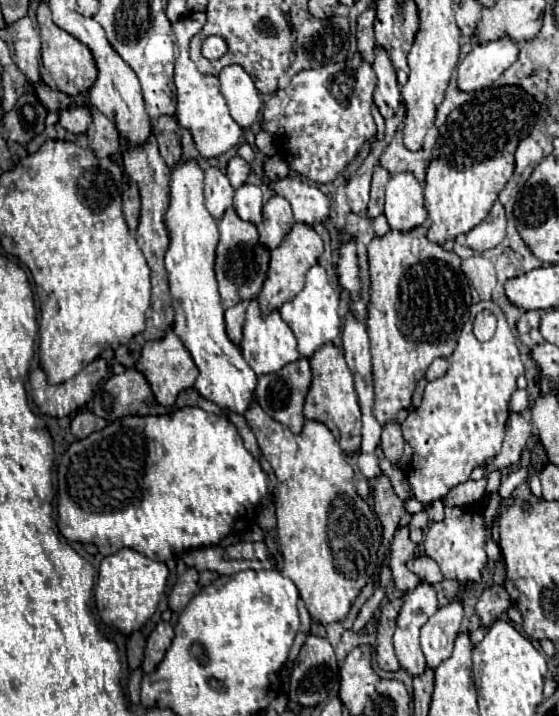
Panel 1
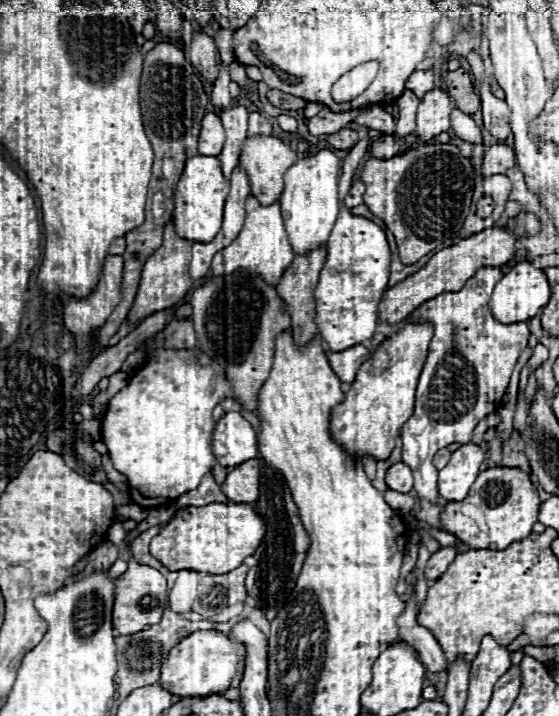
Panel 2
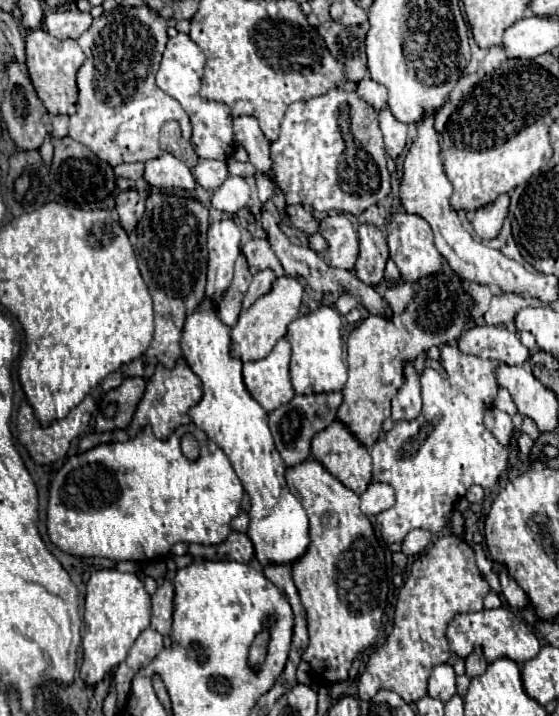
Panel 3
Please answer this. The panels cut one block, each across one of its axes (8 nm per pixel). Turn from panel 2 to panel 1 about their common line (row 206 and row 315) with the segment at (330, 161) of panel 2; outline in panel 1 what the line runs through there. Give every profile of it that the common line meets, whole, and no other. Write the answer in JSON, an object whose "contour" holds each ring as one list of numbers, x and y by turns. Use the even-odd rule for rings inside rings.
{"contour":[[314,264,306,274,304,288,278,308,282,320,292,328,298,340,298,352,304,358,310,358,322,344,332,342,340,334,340,314,338,314,338,292,330,286,326,270,320,264]]}

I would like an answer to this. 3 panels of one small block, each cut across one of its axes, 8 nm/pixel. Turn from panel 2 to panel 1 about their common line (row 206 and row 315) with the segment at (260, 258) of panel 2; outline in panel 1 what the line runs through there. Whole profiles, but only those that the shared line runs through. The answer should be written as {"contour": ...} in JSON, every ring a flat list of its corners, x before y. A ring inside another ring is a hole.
{"contour":[[250,300,250,304,248,304,246,322,244,322,244,338,242,338,240,348,242,348,244,360,256,372,256,376,276,372,282,366,286,366,288,362,294,362,300,358,298,348,296,348,296,338,294,338,290,326,280,318,280,314,276,310,264,314,258,300]]}

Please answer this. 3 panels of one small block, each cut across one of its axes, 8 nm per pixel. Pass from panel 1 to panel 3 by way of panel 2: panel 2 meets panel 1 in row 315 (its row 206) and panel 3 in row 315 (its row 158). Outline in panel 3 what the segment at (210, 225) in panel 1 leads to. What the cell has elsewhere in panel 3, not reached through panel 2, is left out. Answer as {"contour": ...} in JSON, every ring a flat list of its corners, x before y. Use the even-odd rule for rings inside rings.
{"contour":[[204,298,198,308,186,316,184,330,182,330,182,354,192,368,192,372,202,380,204,396,202,400,190,408,190,418,192,422,208,434,208,438,218,444,226,456,232,462,234,472,238,474,242,486,250,494,250,526,248,526,248,538,254,544,256,550,256,560,266,566,266,564,292,564,298,556,302,556,308,548,310,536,308,536,308,516,306,510,302,508,300,500,288,490,286,480,284,480,284,470,286,464,282,462,278,450,274,450,274,440,266,422,266,410,252,398,252,394,246,390,246,384,242,380,242,360,234,358,230,354,230,332,232,328,226,326,216,312,214,300]]}

